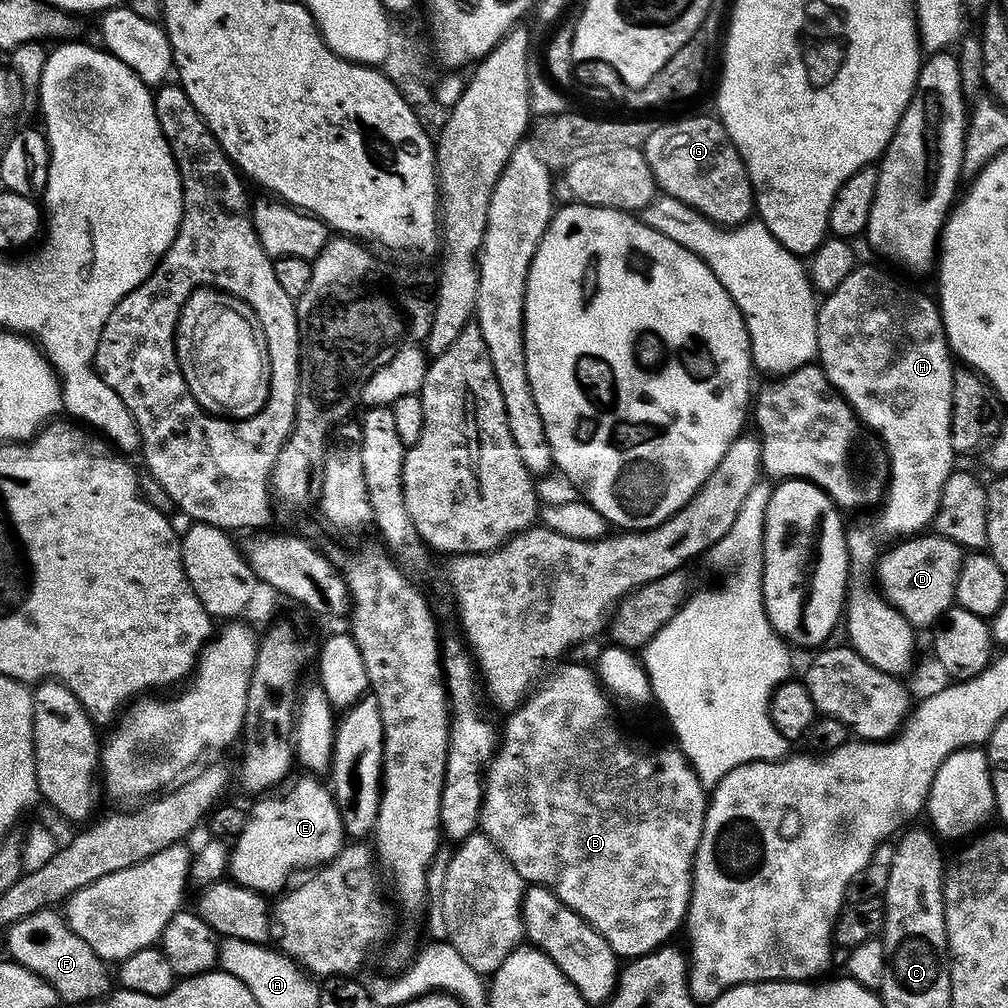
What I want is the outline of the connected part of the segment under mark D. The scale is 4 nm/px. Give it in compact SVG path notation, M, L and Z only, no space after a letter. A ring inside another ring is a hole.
M935 534L909 536L889 548L892 549L885 556L883 553L874 565L880 595L912 623L913 629L931 629L940 623L944 611L956 604L956 583L965 553L950 538Z

